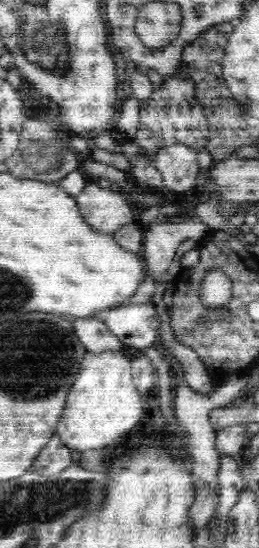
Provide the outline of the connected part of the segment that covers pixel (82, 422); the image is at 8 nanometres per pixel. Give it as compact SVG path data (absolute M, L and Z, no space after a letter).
M121 351L90 352L81 360L80 372L76 375L76 382L68 392L64 412L56 426L56 432L68 448L87 451L92 449L103 449L104 446L114 446L112 442L118 440L122 434L132 430L140 418L143 417L142 393L140 393L133 379L130 353Z

